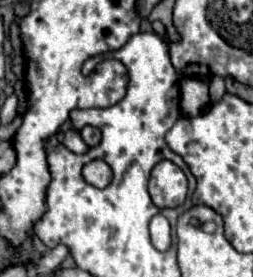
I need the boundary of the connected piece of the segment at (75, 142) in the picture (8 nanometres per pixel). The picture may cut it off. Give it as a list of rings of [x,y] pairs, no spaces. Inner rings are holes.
[[[69,130],[69,132],[65,132],[63,144],[65,144],[65,148],[67,148],[67,150],[71,150],[71,152],[75,152],[75,154],[83,154],[83,152],[87,152],[87,146],[85,146],[85,142],[81,140],[79,132],[75,132],[75,130]]]

